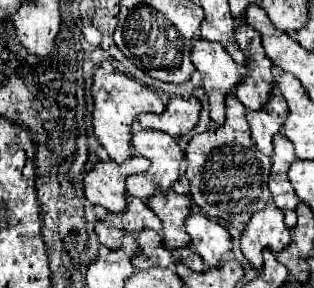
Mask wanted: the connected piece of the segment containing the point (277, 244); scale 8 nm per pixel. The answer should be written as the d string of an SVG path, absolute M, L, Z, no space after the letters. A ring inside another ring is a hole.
M273 202L261 212L257 212L245 226L241 236L243 256L253 264L255 270L261 270L263 256L261 252L269 248L271 252L283 250L291 242L291 232L283 222L281 210Z

